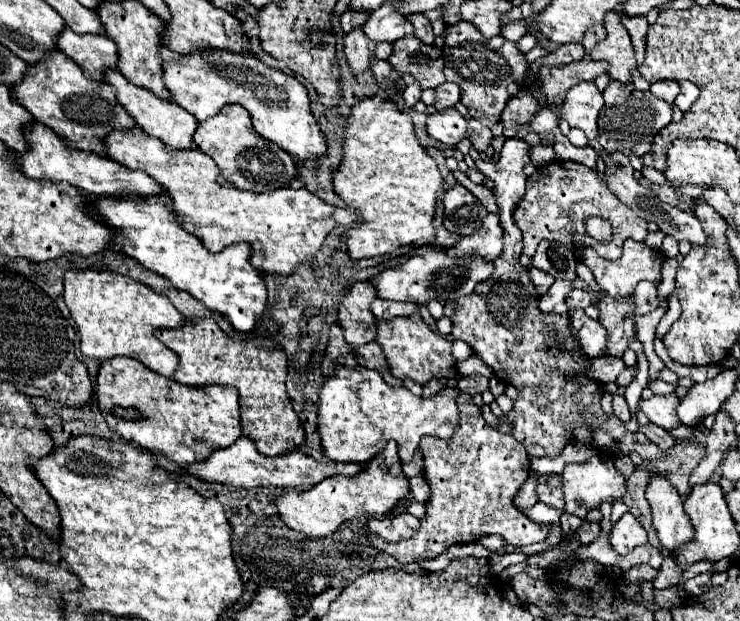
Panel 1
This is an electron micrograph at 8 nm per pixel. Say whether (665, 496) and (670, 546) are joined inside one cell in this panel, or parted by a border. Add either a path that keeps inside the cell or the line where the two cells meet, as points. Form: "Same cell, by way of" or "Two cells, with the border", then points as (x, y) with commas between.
Same cell, by way of (668, 537)

